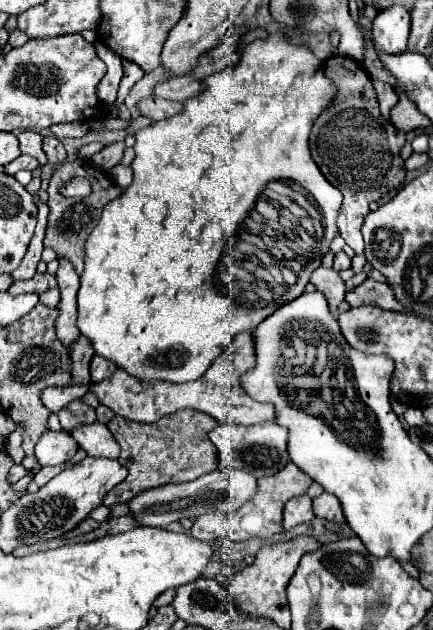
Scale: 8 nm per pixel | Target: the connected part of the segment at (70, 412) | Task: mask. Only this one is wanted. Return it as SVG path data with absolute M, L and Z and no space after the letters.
M76 399L76 401L68 403L64 409L60 409L58 417L60 417L62 427L66 431L70 431L72 427L76 427L80 423L94 423L96 421L96 409L86 405L82 399Z

